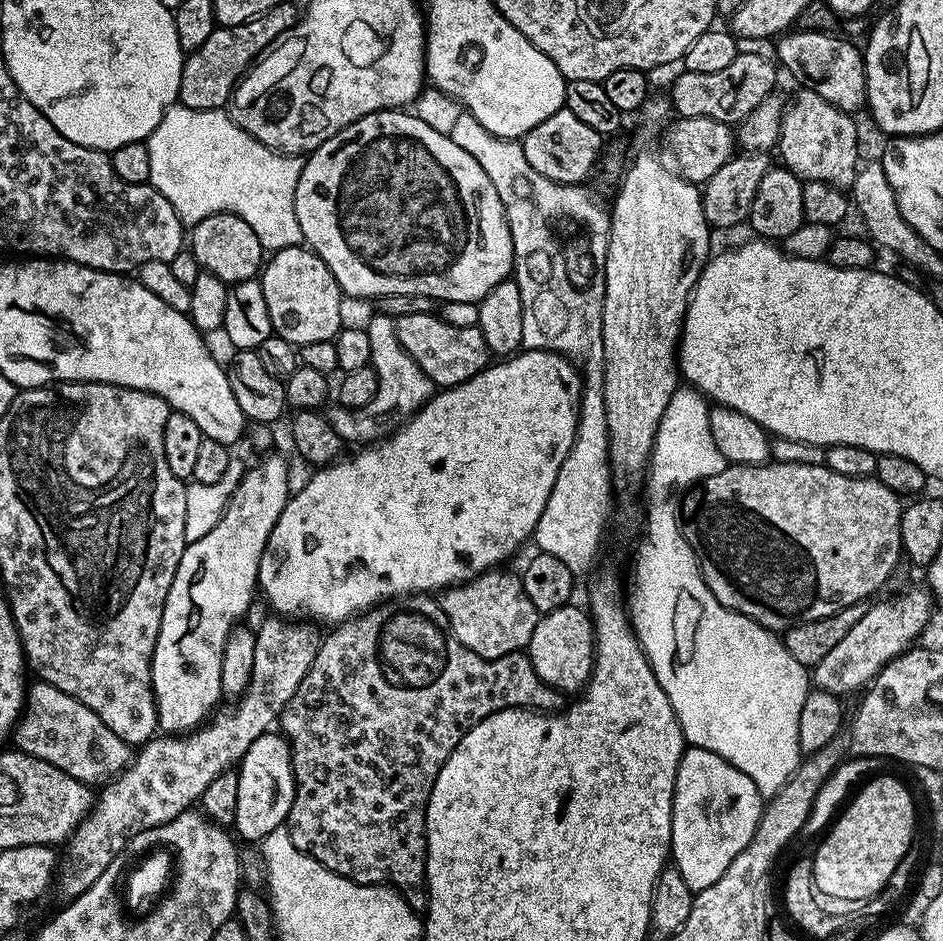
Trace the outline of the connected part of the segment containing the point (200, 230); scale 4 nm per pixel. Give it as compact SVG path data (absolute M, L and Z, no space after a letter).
M215 212L191 225L190 251L203 271L214 274L214 278L220 278L229 286L253 279L261 271L266 256L266 249L258 242L258 234L232 212Z

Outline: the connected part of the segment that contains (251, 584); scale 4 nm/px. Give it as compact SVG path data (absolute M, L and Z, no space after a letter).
M265 455L261 464L253 468L251 465L245 471L218 526L214 526L206 538L188 544L178 562L152 655L152 689L156 699L156 722L161 733L187 734L201 727L213 715L215 704L222 700L222 654L226 650L228 635L243 621L240 619L247 614L252 595L257 595L260 559L268 548L268 539L282 510L288 505L288 464L282 457L272 455Z

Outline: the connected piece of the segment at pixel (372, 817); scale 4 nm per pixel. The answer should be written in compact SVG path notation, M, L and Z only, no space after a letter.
M413 594L397 599L392 603L385 602L375 608L368 609L368 611L363 613L363 615L361 615L359 618L353 618L339 626L333 627L329 632L332 633L325 637L324 643L321 645L321 649L316 653L314 662L306 674L306 678L304 678L299 684L299 688L294 694L294 698L292 698L291 702L287 705L287 707L284 708L284 712L278 721L279 727L282 726L283 728L281 729L283 735L287 737L292 748L292 769L294 770L294 778L296 779L296 797L294 798L292 809L290 810L290 814L288 815L288 819L286 821L288 833L290 834L290 838L294 842L294 846L297 850L306 853L307 856L313 856L315 860L322 862L334 874L344 876L356 884L383 884L391 886L397 890L405 890L404 888L423 889L426 884L424 879L424 863L426 862L426 854L428 853L428 834L424 831L424 827L426 826L426 810L428 809L428 803L430 802L430 794L434 790L434 782L438 778L438 774L442 770L442 766L446 762L446 758L450 758L450 754L458 746L458 742L466 735L470 727L468 716L466 713L464 713L464 711L466 711L468 708L468 696L476 696L477 713L475 715L483 718L490 715L492 712L500 712L504 708L531 708L533 710L539 710L542 712L555 712L565 707L565 693L558 692L555 688L549 688L548 685L542 683L538 678L538 674L534 670L534 666L530 662L530 658L523 651L511 652L510 654L506 654L497 660L487 660L478 654L474 654L474 650L462 647L460 643L458 643L458 641L452 637L451 632L446 630L444 611L440 609L439 599L433 598L428 594Z

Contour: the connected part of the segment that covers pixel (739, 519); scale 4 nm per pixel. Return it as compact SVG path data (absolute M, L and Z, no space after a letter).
M769 462L767 464L728 464L721 472L702 481L704 501L696 512L692 524L683 525L684 537L696 555L696 564L700 567L700 577L710 586L710 594L730 610L758 622L771 632L783 634L793 628L797 622L817 620L838 612L841 608L867 601L892 576L896 563L902 560L900 543L901 497L894 490L882 486L882 482L872 476L847 476L834 474L824 464L806 465L786 462L785 464Z

